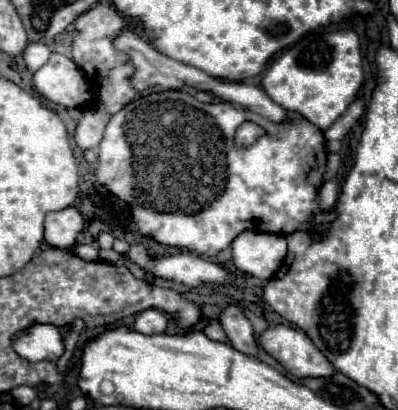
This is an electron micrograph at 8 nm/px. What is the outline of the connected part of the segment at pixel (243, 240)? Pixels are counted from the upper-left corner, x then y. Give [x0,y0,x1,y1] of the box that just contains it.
[232,230,286,280]

